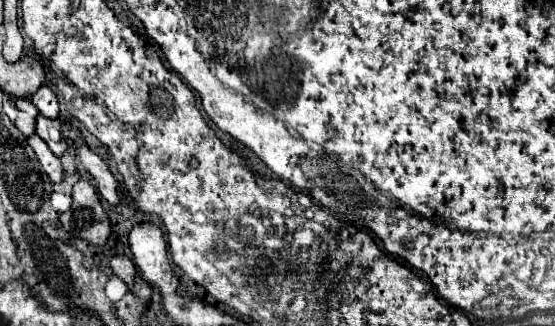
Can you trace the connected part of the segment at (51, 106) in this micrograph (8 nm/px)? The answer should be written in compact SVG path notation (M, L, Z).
M43 84L33 96L31 96L31 102L39 108L39 112L45 116L45 118L57 118L59 116L59 104L57 104L57 96L53 94L53 90Z

